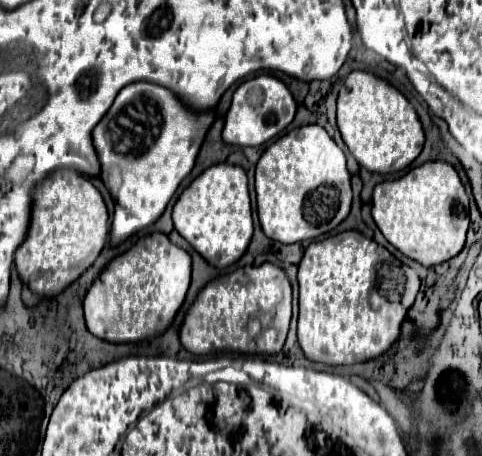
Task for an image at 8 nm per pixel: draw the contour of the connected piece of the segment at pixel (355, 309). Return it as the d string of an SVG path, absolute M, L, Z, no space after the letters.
M356 230L340 232L336 236L312 242L304 258L298 266L298 284L300 284L300 316L298 316L298 342L302 352L306 354L308 360L314 362L324 362L324 364L358 364L372 360L380 354L384 354L394 340L400 336L400 326L408 314L408 308L414 304L414 298L420 288L418 276L412 278L412 288L406 284L406 302L392 302L384 298L378 292L376 286L376 264L378 264L380 254L378 254L378 244L366 236L362 236Z

